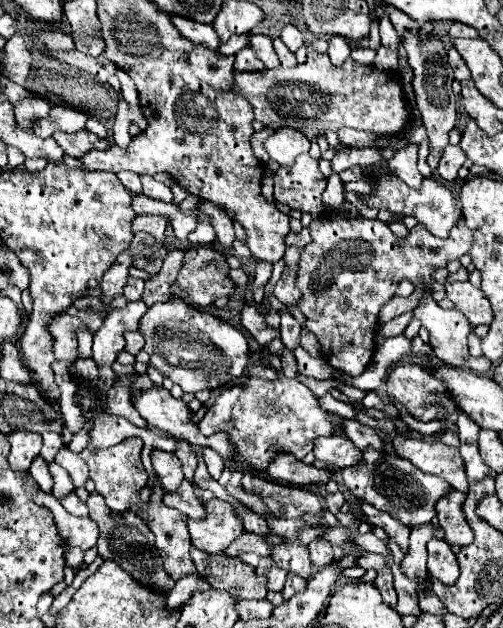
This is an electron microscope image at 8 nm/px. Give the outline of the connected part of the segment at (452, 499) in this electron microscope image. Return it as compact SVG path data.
M452 490L448 496L438 500L436 504L436 516L440 520L440 526L446 532L444 540L450 546L468 546L474 540L474 532L462 514L464 498L466 494Z

